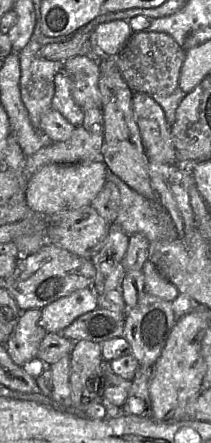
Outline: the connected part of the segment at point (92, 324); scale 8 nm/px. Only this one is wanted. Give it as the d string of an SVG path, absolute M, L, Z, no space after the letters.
M97 308L75 319L62 332L56 333L73 341L96 343L124 335L126 314Z

